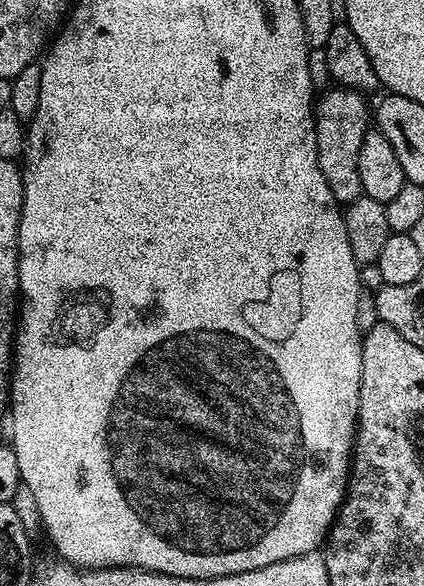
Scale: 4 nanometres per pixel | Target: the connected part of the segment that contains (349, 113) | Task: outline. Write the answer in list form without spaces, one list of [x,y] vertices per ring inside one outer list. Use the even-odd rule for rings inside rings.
[[[333,86],[325,93],[326,96],[322,100],[320,97],[315,104],[317,161],[323,178],[327,178],[327,186],[331,186],[331,194],[335,194],[337,203],[344,206],[363,195],[359,182],[359,150],[363,138],[371,131],[371,108],[365,105],[364,95],[347,88]]]

